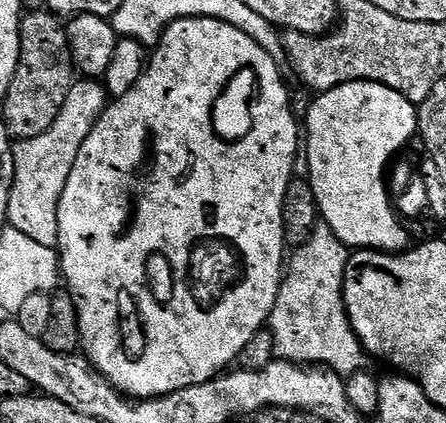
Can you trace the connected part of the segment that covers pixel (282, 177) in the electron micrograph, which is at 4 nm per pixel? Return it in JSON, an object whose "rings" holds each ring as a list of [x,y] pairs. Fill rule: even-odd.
{"rings":[[[180,17],[179,20],[174,21],[171,26],[163,32],[163,36],[159,38],[158,45],[154,46],[153,52],[150,54],[147,62],[147,69],[141,75],[141,79],[137,79],[135,86],[130,89],[123,97],[114,98],[108,104],[107,110],[101,114],[99,121],[93,127],[93,131],[85,139],[85,143],[81,143],[81,151],[77,155],[77,163],[73,163],[73,171],[69,171],[69,183],[65,183],[65,191],[61,195],[61,203],[59,204],[59,210],[57,211],[57,219],[59,220],[59,243],[57,246],[57,252],[59,255],[59,263],[61,266],[61,277],[65,282],[66,288],[73,295],[73,299],[77,303],[77,315],[79,316],[79,322],[81,323],[81,339],[83,340],[81,349],[85,354],[88,361],[115,386],[121,393],[126,393],[128,397],[132,399],[146,399],[149,397],[164,397],[169,395],[173,391],[181,391],[185,387],[193,387],[194,385],[200,385],[206,381],[213,381],[216,377],[220,376],[228,367],[234,366],[235,360],[238,357],[244,356],[243,348],[249,339],[253,338],[258,331],[262,330],[264,326],[268,324],[271,312],[275,306],[275,300],[279,294],[279,284],[282,283],[285,276],[285,253],[283,257],[283,249],[285,250],[285,242],[283,239],[283,200],[285,199],[285,191],[289,187],[289,183],[293,180],[293,174],[291,173],[295,169],[295,156],[300,156],[301,153],[301,125],[295,122],[295,113],[291,110],[289,102],[285,101],[279,88],[281,81],[275,77],[275,72],[281,68],[280,62],[276,58],[270,57],[259,46],[256,41],[249,39],[249,35],[245,35],[245,31],[237,31],[237,27],[233,27],[229,23],[224,21],[218,21],[212,17]],[[239,65],[255,65],[255,69],[259,69],[259,77],[265,77],[267,81],[267,107],[269,107],[269,125],[259,125],[256,133],[251,133],[251,141],[243,141],[241,147],[236,149],[227,149],[226,147],[219,146],[219,141],[214,141],[211,137],[211,123],[205,123],[205,118],[211,115],[211,100],[213,100],[213,94],[219,93],[219,88],[227,82],[227,77],[231,77],[231,73],[234,73]],[[199,233],[223,233],[223,237],[231,237],[231,241],[239,241],[239,249],[243,249],[243,253],[247,253],[247,285],[243,285],[243,289],[235,289],[235,293],[225,293],[225,303],[227,303],[227,310],[223,310],[219,305],[211,305],[203,313],[199,313],[199,309],[195,309],[195,304],[198,301],[191,301],[191,297],[187,297],[187,285],[183,285],[183,265],[187,265],[187,245],[191,245],[191,241],[195,241],[195,237],[199,237]]]}

